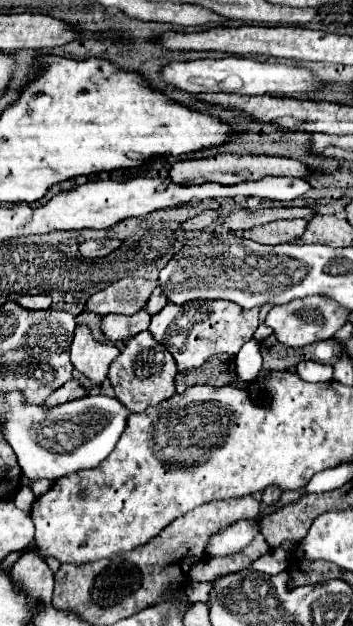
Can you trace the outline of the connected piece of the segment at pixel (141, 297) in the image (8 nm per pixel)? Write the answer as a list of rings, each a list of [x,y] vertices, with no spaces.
[[[140,277],[120,279],[116,283],[108,285],[104,291],[94,293],[88,299],[88,309],[98,315],[138,313],[150,299],[156,285],[158,285],[156,281],[148,281],[148,279],[140,279]]]

